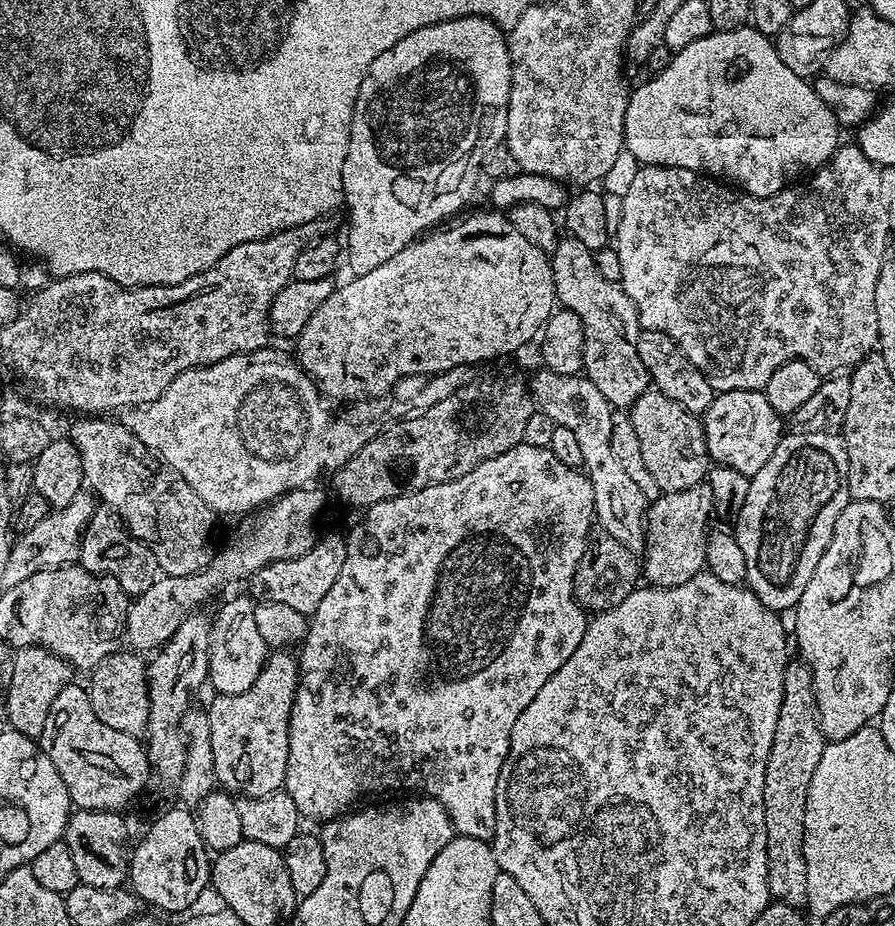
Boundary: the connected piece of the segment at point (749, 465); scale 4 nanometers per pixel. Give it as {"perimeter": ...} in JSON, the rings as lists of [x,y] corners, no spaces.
{"perimeter":[[[730,390],[713,395],[712,405],[703,413],[702,423],[709,457],[716,464],[730,466],[749,478],[770,462],[770,454],[774,454],[782,435],[782,417],[770,402],[766,402],[760,390]]]}

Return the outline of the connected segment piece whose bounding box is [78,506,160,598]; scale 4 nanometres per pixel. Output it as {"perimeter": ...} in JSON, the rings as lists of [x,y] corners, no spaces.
{"perimeter":[[[98,506],[90,518],[80,543],[79,567],[95,572],[101,578],[111,578],[119,584],[126,596],[140,596],[158,579],[160,566],[148,544],[134,537],[112,508]]]}

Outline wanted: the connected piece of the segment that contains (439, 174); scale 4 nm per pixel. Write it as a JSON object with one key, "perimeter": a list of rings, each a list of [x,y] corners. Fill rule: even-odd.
{"perimeter":[[[458,16],[455,20],[419,28],[406,34],[406,38],[394,42],[394,46],[382,50],[382,54],[378,54],[378,58],[374,58],[374,62],[370,62],[368,72],[362,78],[362,86],[358,90],[350,126],[350,142],[346,150],[346,162],[342,162],[343,203],[346,208],[348,204],[348,216],[352,219],[352,229],[348,232],[348,252],[346,248],[346,260],[348,256],[352,276],[370,274],[370,270],[382,266],[382,262],[388,261],[389,258],[394,258],[394,254],[398,254],[398,250],[402,250],[429,230],[443,225],[449,218],[455,217],[457,215],[455,212],[471,198],[472,191],[476,188],[476,179],[480,176],[480,163],[484,160],[484,147],[491,140],[498,140],[498,142],[504,140],[511,81],[512,63],[508,53],[505,29],[498,27],[487,16]]]}

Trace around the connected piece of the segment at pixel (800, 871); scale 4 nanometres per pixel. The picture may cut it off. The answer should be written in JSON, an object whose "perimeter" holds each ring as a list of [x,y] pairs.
{"perimeter":[[[793,659],[784,671],[782,710],[766,762],[764,817],[766,818],[766,858],[768,895],[773,901],[803,909],[808,902],[808,879],[804,857],[806,798],[814,770],[824,753],[826,737],[820,728],[812,669],[803,659]]]}

